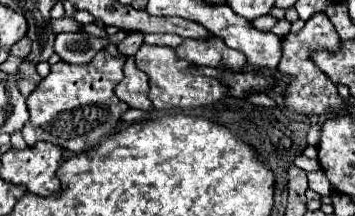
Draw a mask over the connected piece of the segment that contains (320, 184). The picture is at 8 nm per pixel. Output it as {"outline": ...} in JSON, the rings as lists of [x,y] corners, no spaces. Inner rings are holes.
{"outline":[[[316,170],[316,172],[306,172],[308,176],[308,184],[310,184],[310,190],[318,192],[320,196],[330,196],[332,194],[332,186],[328,182],[328,178],[324,176],[322,170]]]}

